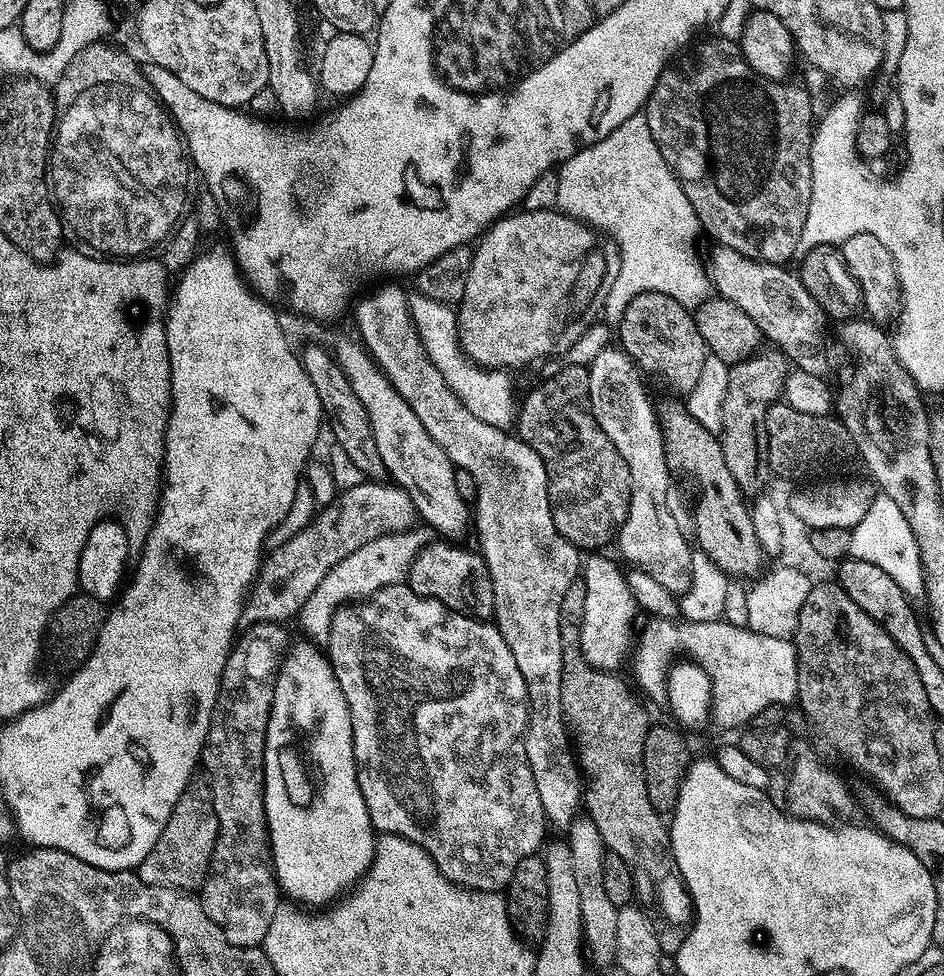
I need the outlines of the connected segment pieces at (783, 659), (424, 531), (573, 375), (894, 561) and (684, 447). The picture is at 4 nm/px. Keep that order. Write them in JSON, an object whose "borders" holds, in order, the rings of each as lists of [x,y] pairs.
{"borders":[[[[724,618],[710,622],[649,619],[644,633],[641,636],[639,633],[630,656],[632,672],[636,675],[635,687],[645,697],[654,695],[656,656],[670,656],[685,648],[692,655],[689,657],[700,664],[712,679],[714,720],[722,727],[736,728],[739,724],[747,725],[759,712],[768,712],[775,704],[793,703],[798,690],[795,643],[791,639],[754,633],[747,626],[739,628],[738,625],[727,624],[726,621]]],[[[416,526],[407,532],[399,532],[393,536],[374,538],[374,542],[366,542],[366,546],[358,546],[354,554],[346,554],[322,582],[314,589],[314,594],[306,598],[306,606],[302,606],[298,623],[305,632],[307,639],[312,642],[327,641],[332,630],[332,619],[341,608],[353,602],[363,602],[391,584],[399,584],[407,577],[412,568],[414,558],[427,544],[433,543],[434,533],[427,526]]],[[[583,363],[568,364],[565,368],[558,369],[553,376],[546,377],[537,388],[530,389],[525,400],[523,397],[518,408],[518,435],[521,440],[532,445],[532,449],[546,466],[548,497],[552,503],[554,526],[577,548],[598,550],[602,544],[608,544],[611,540],[613,543],[626,522],[632,483],[630,470],[622,454],[618,454],[614,442],[606,438],[602,426],[598,426],[594,418],[589,394],[588,369]]],[[[883,494],[873,495],[866,518],[862,518],[862,522],[855,524],[851,530],[851,559],[874,562],[874,566],[886,570],[886,574],[890,574],[890,578],[894,578],[894,582],[898,582],[898,586],[902,586],[910,598],[925,595],[924,566],[920,561],[918,542],[914,540],[914,533],[906,518],[902,518],[902,510],[898,510],[898,505],[891,498]]],[[[687,410],[672,412],[668,417],[663,417],[662,431],[664,434],[664,457],[669,469],[685,472],[692,476],[696,483],[696,508],[691,509],[692,531],[694,533],[694,544],[699,551],[710,558],[710,562],[724,572],[729,578],[735,576],[752,576],[756,578],[761,575],[760,567],[766,561],[764,548],[758,542],[758,534],[754,534],[754,522],[752,521],[752,510],[745,493],[741,492],[738,482],[734,482],[734,474],[730,474],[730,466],[726,466],[726,458],[722,458],[722,446],[715,433],[701,426]]]]}

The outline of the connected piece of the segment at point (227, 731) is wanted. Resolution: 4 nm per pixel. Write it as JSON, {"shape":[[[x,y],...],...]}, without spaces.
{"shape":[[[283,623],[253,624],[239,633],[238,639],[233,643],[232,653],[228,656],[226,670],[222,672],[216,709],[204,743],[202,768],[209,772],[207,775],[210,777],[220,826],[220,837],[216,840],[216,849],[212,855],[212,867],[208,877],[204,879],[208,885],[205,904],[211,913],[209,918],[212,923],[220,921],[227,928],[228,937],[236,944],[252,944],[256,940],[263,943],[266,930],[270,930],[270,922],[274,922],[274,914],[282,908],[282,893],[280,885],[276,883],[276,872],[272,868],[272,843],[268,837],[264,805],[264,751],[276,676],[285,656],[290,652],[290,639],[288,640],[288,632],[284,628],[287,627]]]}

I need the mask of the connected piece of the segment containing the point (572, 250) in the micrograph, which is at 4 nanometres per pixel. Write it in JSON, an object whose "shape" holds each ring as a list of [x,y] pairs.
{"shape":[[[547,208],[546,210],[513,211],[511,214],[499,219],[483,236],[479,237],[472,253],[472,265],[470,266],[470,278],[466,280],[466,294],[458,301],[458,313],[456,325],[460,330],[459,347],[464,348],[464,356],[475,361],[482,368],[499,368],[501,370],[513,370],[536,360],[539,356],[556,356],[567,348],[572,348],[584,336],[584,331],[592,324],[596,315],[601,315],[604,299],[608,293],[608,287],[612,285],[612,277],[620,268],[620,247],[616,241],[608,238],[603,244],[601,233],[592,225],[582,220],[575,220],[565,212]]]}

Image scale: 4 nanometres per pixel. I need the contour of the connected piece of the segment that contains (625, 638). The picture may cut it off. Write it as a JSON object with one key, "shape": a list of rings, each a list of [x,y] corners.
{"shape":[[[602,554],[589,555],[592,557],[589,560],[587,557],[582,564],[582,579],[586,586],[586,610],[584,611],[582,626],[580,627],[580,645],[582,646],[584,656],[596,668],[616,670],[619,669],[618,666],[623,660],[625,663],[626,657],[629,655],[630,645],[634,640],[634,632],[632,636],[632,623],[636,620],[638,609],[634,594],[628,588],[625,573],[623,571],[620,573],[606,557],[598,555]]]}

